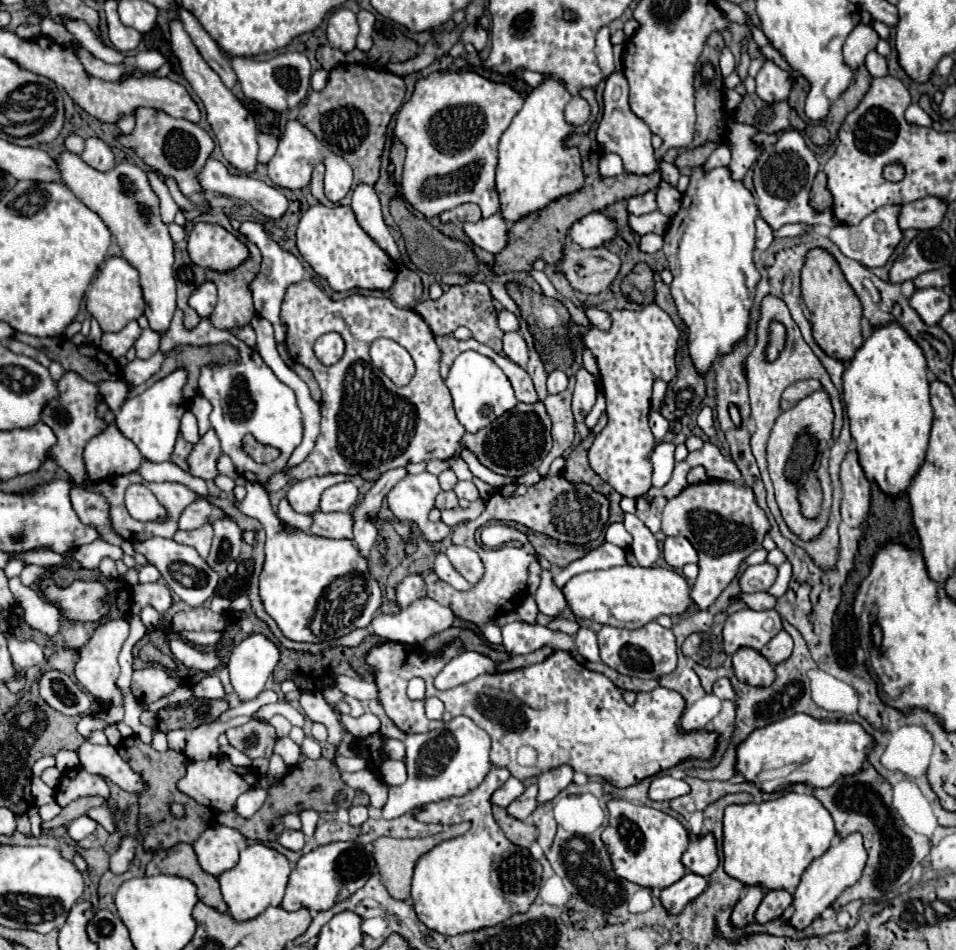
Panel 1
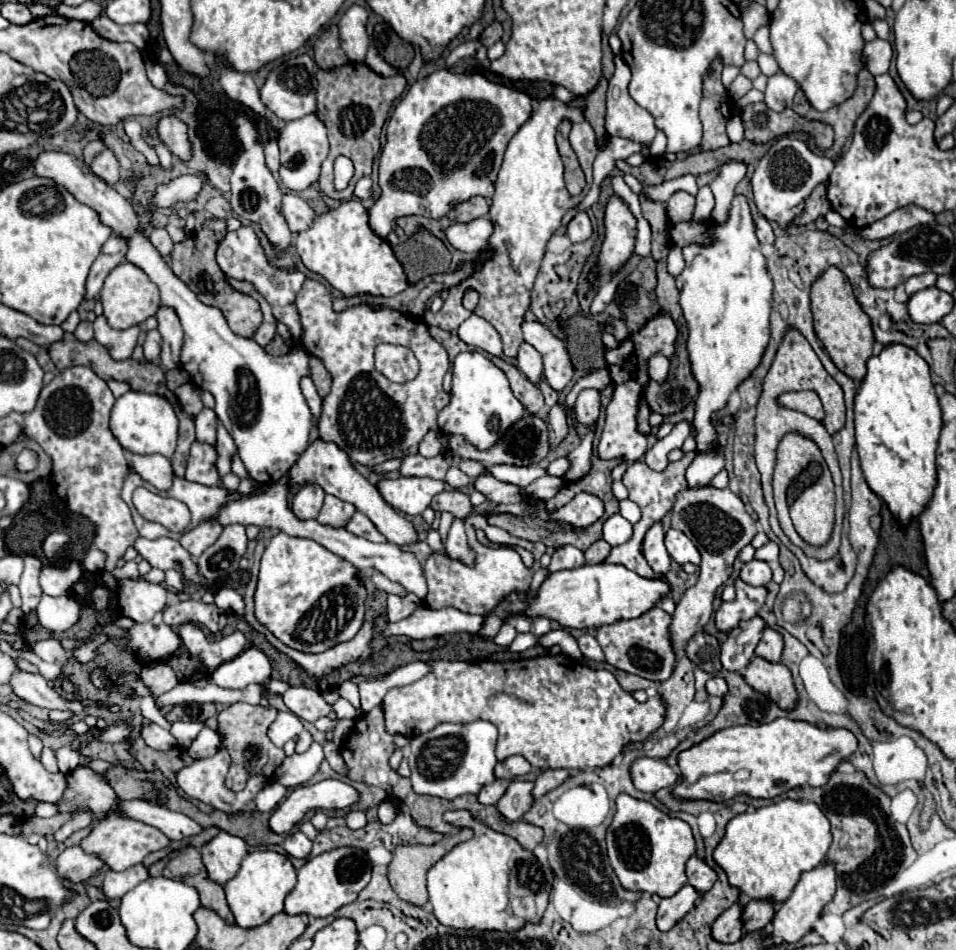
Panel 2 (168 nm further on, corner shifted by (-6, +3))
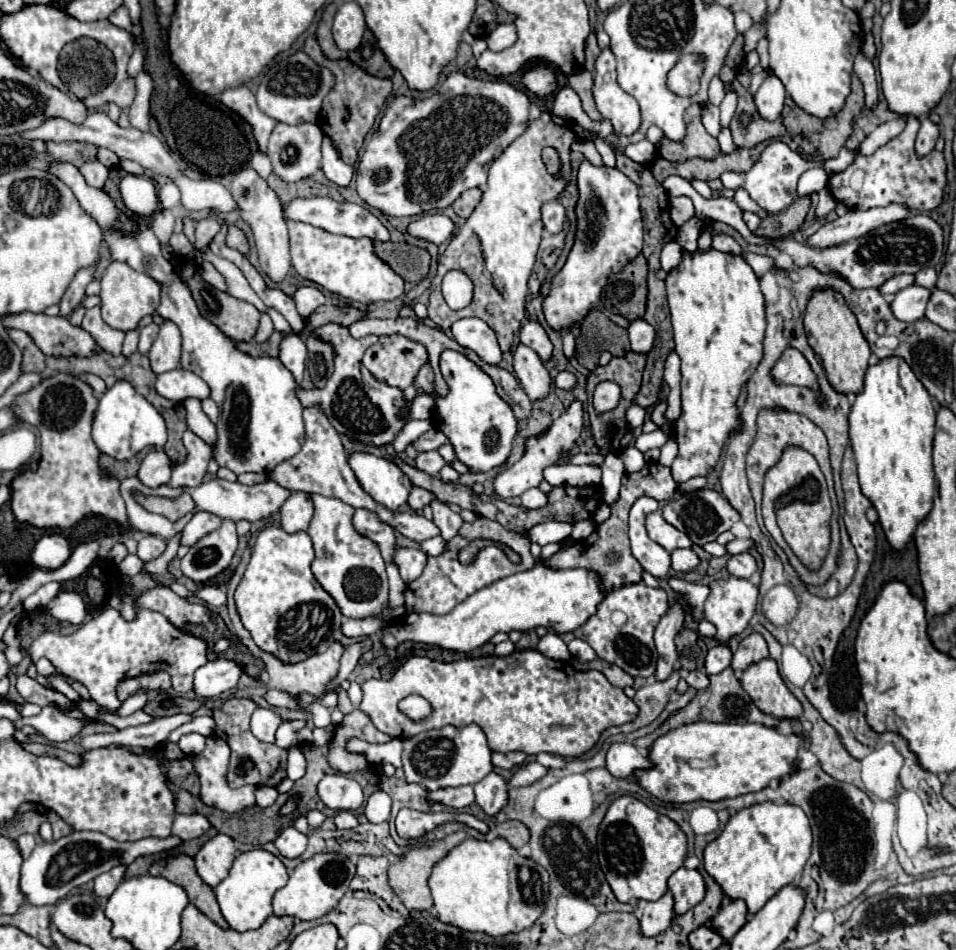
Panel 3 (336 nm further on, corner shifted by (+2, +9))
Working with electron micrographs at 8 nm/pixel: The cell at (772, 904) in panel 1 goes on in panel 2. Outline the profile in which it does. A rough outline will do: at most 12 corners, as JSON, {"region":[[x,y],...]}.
{"region":[[750,901],[744,907],[744,931],[764,929],[774,917],[774,901]]}

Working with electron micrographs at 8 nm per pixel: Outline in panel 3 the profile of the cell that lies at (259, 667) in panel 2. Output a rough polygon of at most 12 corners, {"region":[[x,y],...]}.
{"region":[[212,659],[194,673],[198,697],[218,697],[238,685],[242,667]]}

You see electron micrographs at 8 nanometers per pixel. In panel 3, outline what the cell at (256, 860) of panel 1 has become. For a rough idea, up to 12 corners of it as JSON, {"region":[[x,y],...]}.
{"region":[[264,849],[236,857],[216,887],[234,931],[258,929],[288,869]]}

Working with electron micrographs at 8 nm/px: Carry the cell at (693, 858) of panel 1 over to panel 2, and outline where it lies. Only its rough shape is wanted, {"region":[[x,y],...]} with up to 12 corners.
{"region":[[692,855],[686,863],[688,883],[700,893],[718,879],[704,859]]}

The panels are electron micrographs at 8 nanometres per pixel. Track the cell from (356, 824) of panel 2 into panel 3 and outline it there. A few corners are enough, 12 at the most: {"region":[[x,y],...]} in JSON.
{"region":[[350,811],[334,817],[336,829],[354,829],[358,819]]}

